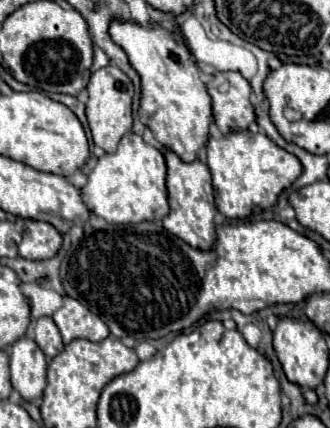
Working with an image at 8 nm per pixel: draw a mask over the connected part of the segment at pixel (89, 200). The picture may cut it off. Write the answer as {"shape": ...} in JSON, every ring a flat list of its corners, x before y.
{"shape":[[128,133,122,137,116,153,106,153,98,159,96,167,88,175,88,183,82,187,84,203,98,217,114,224,136,224,143,221,158,221,168,215,168,189,166,189,166,159,164,153,150,143,146,143,140,135]]}

